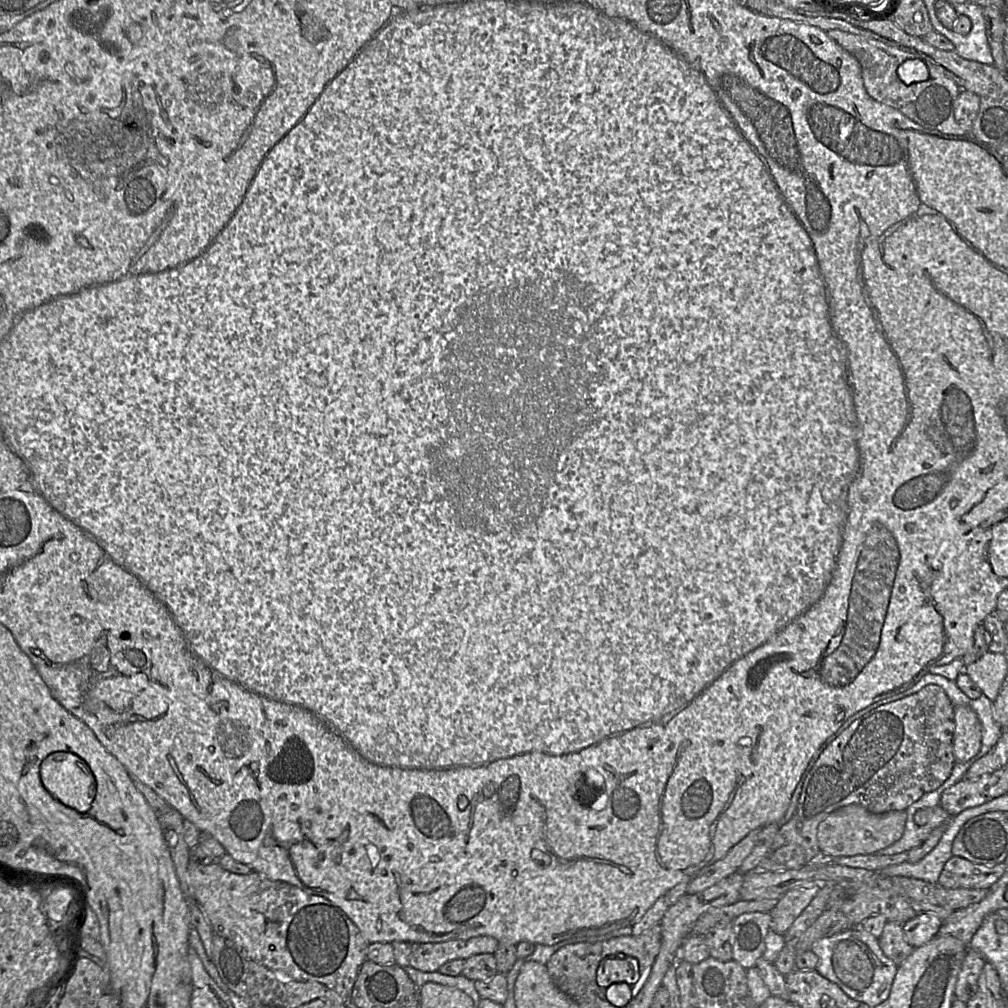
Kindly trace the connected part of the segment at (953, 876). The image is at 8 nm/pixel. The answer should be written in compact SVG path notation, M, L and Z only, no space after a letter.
M952 856L944 865L937 883L945 889L988 889L1003 875L1004 863L977 864L959 856Z

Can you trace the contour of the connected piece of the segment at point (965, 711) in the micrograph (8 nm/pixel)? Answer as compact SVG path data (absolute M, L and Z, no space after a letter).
M968 705L954 707L953 755L955 762L965 763L981 748L981 723Z

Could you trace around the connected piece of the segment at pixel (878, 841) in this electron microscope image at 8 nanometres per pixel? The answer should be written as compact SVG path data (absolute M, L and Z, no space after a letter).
M859 804L847 805L830 813L820 822L817 828L818 845L821 852L833 859L873 854L902 837L906 819L905 810L875 814Z

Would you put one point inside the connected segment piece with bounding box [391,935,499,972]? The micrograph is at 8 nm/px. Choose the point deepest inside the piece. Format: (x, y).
(428, 957)

